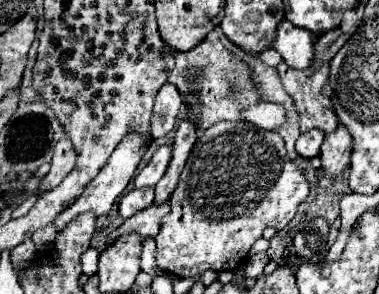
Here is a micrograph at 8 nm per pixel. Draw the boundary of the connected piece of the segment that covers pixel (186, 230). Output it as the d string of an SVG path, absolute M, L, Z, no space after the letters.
M220 121L220 123L212 125L212 127L208 127L206 131L202 131L200 137L196 139L196 145L192 147L192 153L190 153L190 157L188 157L188 161L186 161L186 167L184 167L184 171L182 171L182 175L180 175L180 181L178 181L178 185L176 185L172 197L170 197L170 207L172 207L172 209L170 209L170 213L162 219L162 223L160 223L160 233L156 235L156 261L158 261L158 265L160 265L162 269L170 271L170 273L176 275L176 277L196 277L196 275L202 275L202 273L208 271L208 269L212 269L212 271L232 271L232 269L236 269L240 263L244 263L244 259L246 259L246 255L248 255L252 243L262 237L262 231L264 231L266 227L276 227L278 231L284 229L284 227L294 219L294 215L296 215L300 203L304 203L308 195L310 195L310 181L306 179L304 169L292 163L292 159L288 157L286 147L284 147L284 139L282 139L278 133L274 133L274 131L264 131L264 129L256 127L256 125L248 125L246 121Z

